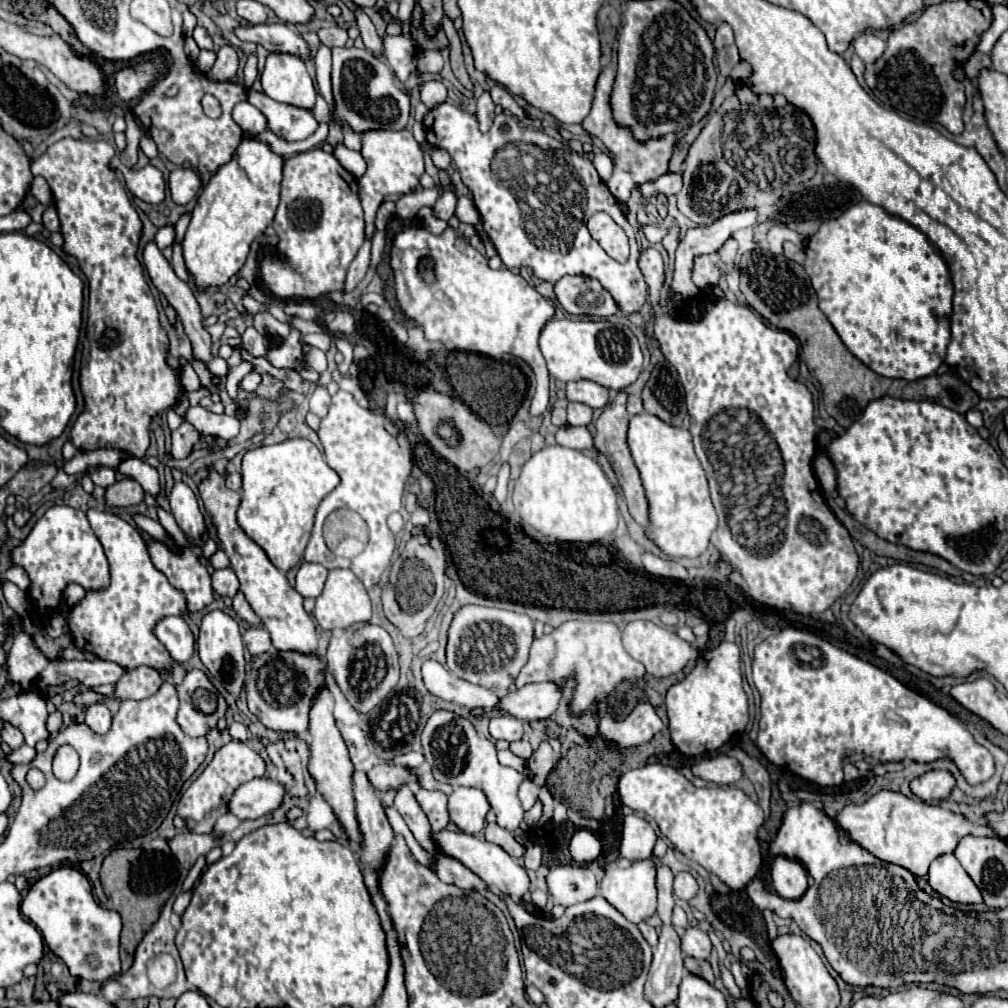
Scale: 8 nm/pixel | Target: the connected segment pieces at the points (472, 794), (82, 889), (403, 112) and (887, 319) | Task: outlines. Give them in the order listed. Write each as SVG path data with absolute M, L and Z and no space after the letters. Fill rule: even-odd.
M455 788L449 796L451 822L465 834L477 834L485 828L487 812L491 810L489 800L477 788Z
M59 868L29 886L21 902L21 914L39 928L45 944L69 968L71 976L85 980L109 980L121 972L119 934L121 916L113 910L103 910L91 894L89 880L77 868ZM89 956L99 956L99 964L91 964Z
M333 48L333 96L335 96L335 112L333 118L341 122L349 122L353 130L359 134L365 130L403 130L409 120L411 94L395 80L393 70L385 62L385 58L377 58L367 48Z
M861 200L845 214L827 220L807 238L805 272L819 296L819 308L849 348L865 366L885 378L903 378L909 382L927 378L943 364L949 344L949 310L953 298L951 274L941 254L929 244L925 234L891 216L881 206Z

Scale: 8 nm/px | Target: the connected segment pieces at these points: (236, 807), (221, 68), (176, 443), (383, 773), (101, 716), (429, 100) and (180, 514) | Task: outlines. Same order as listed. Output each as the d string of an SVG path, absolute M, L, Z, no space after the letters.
M255 778L235 790L233 798L229 800L229 812L239 820L255 820L279 808L281 800L281 784L267 778Z
M223 46L217 50L217 60L213 68L207 72L207 78L211 82L221 82L221 80L231 80L237 72L237 52L233 46Z
M183 422L177 430L173 430L173 446L171 446L173 458L187 458L197 440L199 432L189 422Z
M381 762L381 764L373 766L367 772L367 778L369 778L371 786L375 790L379 790L379 792L397 790L397 786L401 786L401 784L415 782L415 776L407 768L395 766L395 764L387 764L387 762Z
M91 704L85 712L85 724L97 734L105 734L111 728L109 708L105 704Z
M427 82L421 90L421 102L431 110L447 100L447 88L441 82Z
M175 482L173 490L169 494L169 502L171 502L171 512L173 512L179 528L189 538L197 540L205 532L205 520L203 520L203 514L199 510L193 490L183 482Z

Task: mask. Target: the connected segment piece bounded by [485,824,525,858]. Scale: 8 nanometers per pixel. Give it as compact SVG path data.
M487 824L487 828L485 828L485 840L501 846L513 858L521 858L524 855L525 850L523 850L523 846L505 828L501 828L499 824Z

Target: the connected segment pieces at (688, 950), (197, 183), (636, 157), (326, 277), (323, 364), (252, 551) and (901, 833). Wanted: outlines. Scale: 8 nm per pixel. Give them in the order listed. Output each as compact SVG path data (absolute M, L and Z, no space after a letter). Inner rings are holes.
M689 926L685 930L685 936L681 938L681 948L683 948L683 954L687 954L687 956L707 960L713 946L711 946L709 936L703 930Z
M177 168L169 176L169 190L175 204L187 204L203 188L199 174L191 168Z
M613 50L611 62L599 74L599 80L595 86L595 96L593 96L593 106L591 106L589 116L583 120L583 128L591 136L599 138L607 146L607 150L611 152L613 162L615 162L615 172L611 176L611 180L607 182L607 186L611 188L615 198L621 202L621 200L627 200L631 196L631 190L635 188L635 184L653 180L653 178L657 178L669 170L669 160L671 160L673 148L677 144L677 134L669 132L661 138L649 138L645 142L639 142L639 140L635 140L633 130L629 126L619 126L615 122L613 110L611 110L611 88L613 88L615 74L617 74L617 52Z
M321 148L295 154L283 162L281 202L273 218L283 258L260 260L259 282L277 298L315 298L337 290L345 272L365 242L365 218L357 194L357 178L351 176L333 154Z
M303 350L303 360L305 364L313 366L317 372L323 372L327 368L327 360L323 352L315 352L315 350Z
M207 470L207 472L209 472L209 476L199 482L199 494L201 494L203 506L209 512L211 522L217 528L221 548L229 556L231 568L241 582L241 592L245 594L253 612L261 618L263 626L269 630L273 646L277 650L297 650L297 652L305 652L305 654L307 652L319 654L315 624L313 624L311 614L307 614L305 608L303 608L301 594L297 594L289 586L285 574L271 564L267 554L237 524L235 512L241 504L241 494L231 492L225 486L225 478L219 472L215 472L215 470Z
M881 790L863 804L847 804L837 812L835 824L841 832L849 836L851 842L861 844L867 852L883 862L891 862L907 868L915 876L925 876L929 864L947 852L953 852L957 842L965 834L973 836L993 836L987 826L967 822L963 816L951 814L941 806L931 806L915 798L907 798L901 792Z

